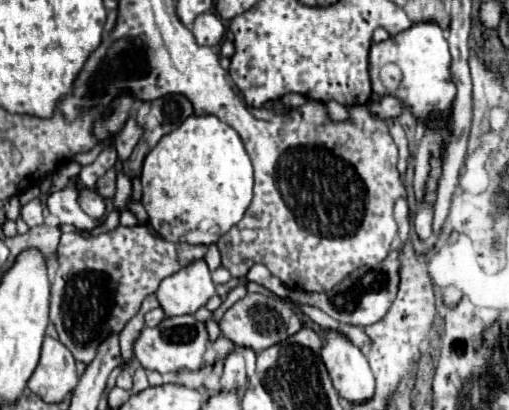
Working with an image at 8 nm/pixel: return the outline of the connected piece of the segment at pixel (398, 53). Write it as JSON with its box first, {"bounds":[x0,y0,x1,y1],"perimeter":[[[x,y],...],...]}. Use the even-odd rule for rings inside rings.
{"bounds":[369,20,457,132],"perimeter":[[[433,20],[415,22],[411,28],[395,34],[395,36],[389,36],[383,42],[373,44],[371,52],[369,52],[369,74],[371,74],[373,92],[377,96],[393,94],[411,110],[413,118],[419,124],[423,124],[425,128],[449,132],[457,86],[455,86],[453,74],[451,74],[449,44],[443,36],[443,28],[437,22],[433,22]],[[389,66],[393,66],[399,72],[399,78],[395,76],[391,80],[391,84],[383,84],[381,72]]]}

